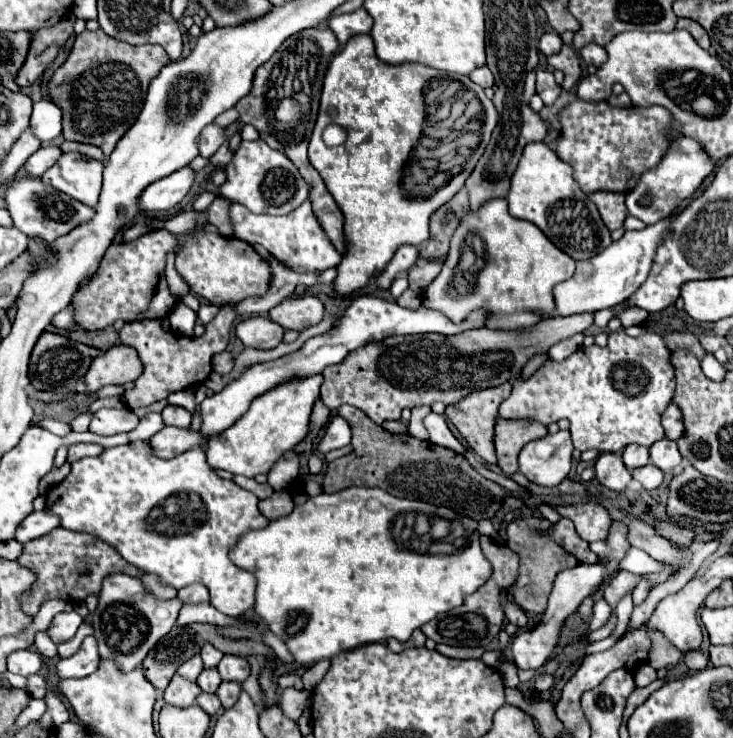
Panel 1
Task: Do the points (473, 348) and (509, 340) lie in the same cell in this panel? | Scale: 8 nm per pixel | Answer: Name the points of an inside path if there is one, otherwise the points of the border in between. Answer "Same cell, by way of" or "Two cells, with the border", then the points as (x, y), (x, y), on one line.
Same cell, by way of (491, 344)

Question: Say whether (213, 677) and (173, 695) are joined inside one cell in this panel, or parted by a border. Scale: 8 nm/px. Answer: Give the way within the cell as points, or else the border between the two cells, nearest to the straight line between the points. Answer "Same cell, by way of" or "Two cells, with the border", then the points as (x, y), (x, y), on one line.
Two cells, with the border (196, 682), (197, 685), (201, 687), (202, 692)

